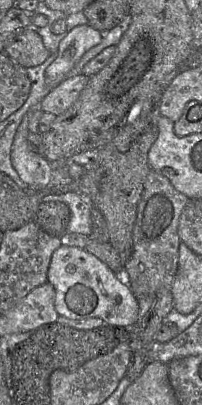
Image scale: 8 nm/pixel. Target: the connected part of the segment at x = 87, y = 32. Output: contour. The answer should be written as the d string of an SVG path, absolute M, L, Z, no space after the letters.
M89 24L79 25L74 27L61 40L56 59L48 66L45 72L46 84L50 89L54 89L61 82L68 78L68 73L73 69L81 57L92 47L96 46L102 41L104 33L94 29Z

